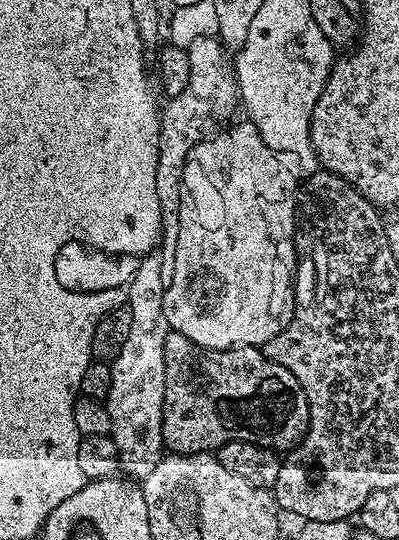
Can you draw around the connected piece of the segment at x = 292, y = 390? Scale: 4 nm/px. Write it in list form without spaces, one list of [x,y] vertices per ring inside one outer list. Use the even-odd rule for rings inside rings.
[[[169,331],[164,346],[164,373],[162,438],[169,453],[212,454],[228,440],[291,450],[308,430],[308,403],[298,378],[286,366],[267,360],[259,347],[216,352]]]

